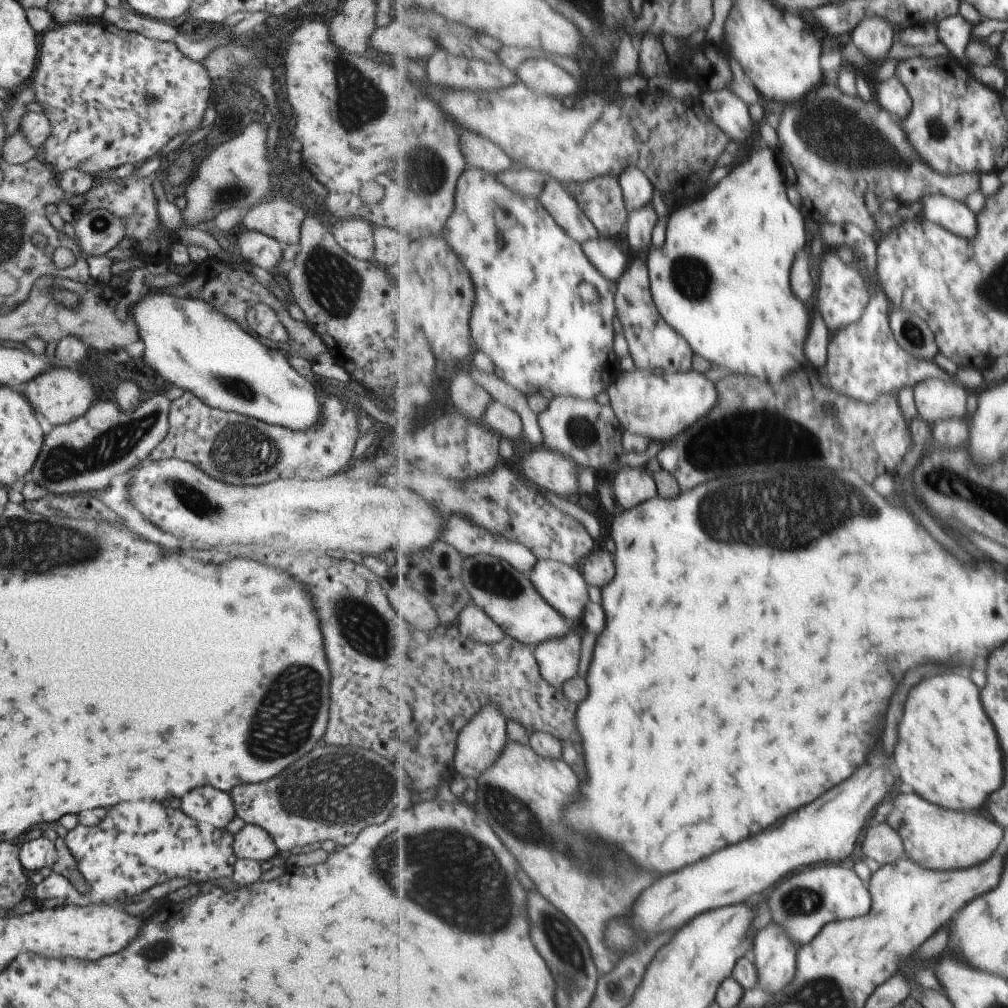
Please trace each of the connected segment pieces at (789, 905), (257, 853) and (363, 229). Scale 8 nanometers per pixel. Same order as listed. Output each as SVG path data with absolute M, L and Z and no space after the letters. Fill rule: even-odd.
M839 862L831 863L827 866L805 868L787 882L783 882L771 894L769 906L773 910L775 922L779 922L779 926L787 930L797 946L809 944L829 922L863 917L871 911L873 901L869 883L863 882L853 868L847 868Z
M250 824L244 825L232 836L232 850L236 859L256 861L259 864L278 855L269 834L259 826Z
M345 218L335 222L332 236L347 256L369 262L372 261L374 246L372 228L362 218Z

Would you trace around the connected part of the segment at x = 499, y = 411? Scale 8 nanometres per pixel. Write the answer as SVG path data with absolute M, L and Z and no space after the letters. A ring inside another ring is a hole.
M491 402L485 412L484 425L511 442L524 436L525 430L521 416L501 402Z

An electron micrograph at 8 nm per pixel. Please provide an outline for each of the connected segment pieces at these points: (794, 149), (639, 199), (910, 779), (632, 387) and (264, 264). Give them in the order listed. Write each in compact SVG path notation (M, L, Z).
M823 84L823 88L819 88L819 92L811 92L811 96L805 96L803 100L797 100L797 102L791 102L776 108L780 115L774 120L775 127L778 133L778 147L775 148L775 154L783 174L786 176L786 184L793 186L795 190L799 193L802 198L801 212L802 215L814 221L818 224L846 224L853 223L859 226L871 238L877 240L878 237L872 237L874 234L875 216L871 216L871 204L867 204L867 192L874 190L881 200L895 200L901 202L901 208L905 210L903 202L919 202L923 196L933 196L933 194L943 194L951 199L957 200L963 204L965 198L973 192L981 191L981 173L965 173L963 175L957 176L943 176L939 172L935 172L933 168L929 168L925 162L919 160L917 152L913 148L913 144L907 138L905 130L903 130L902 124L889 112L883 110L878 104L877 100L872 100L871 102L865 102L863 98L859 96L849 96L845 92L842 92L838 84Z
M639 166L625 168L625 172L617 178L621 184L625 206L629 214L651 204L655 188Z
M945 672L921 680L911 689L905 704L905 714L899 720L899 738L895 744L895 762L899 768L901 782L911 784L915 792L932 804L957 812L972 812L987 802L995 790L1003 786L1005 766L1003 750L993 722L985 714L981 692L975 682L959 672Z
M639 370L619 372L608 388L610 403L627 432L647 436L651 442L667 445L687 428L708 416L719 401L719 390L703 372L670 374Z
M245 230L233 239L245 263L268 271L281 262L283 246L261 232Z

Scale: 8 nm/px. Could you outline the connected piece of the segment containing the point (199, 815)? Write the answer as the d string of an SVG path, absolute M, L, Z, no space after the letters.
M193 788L181 798L181 812L191 820L209 824L215 829L224 829L235 816L234 801L215 788Z

